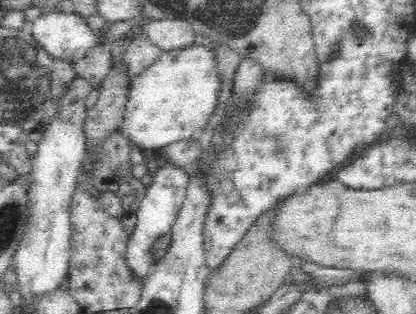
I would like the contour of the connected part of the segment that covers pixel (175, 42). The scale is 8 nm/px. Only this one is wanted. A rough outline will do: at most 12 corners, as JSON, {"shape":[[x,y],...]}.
{"shape":[[152,19],[148,41],[162,52],[184,49],[195,33],[186,20]]}

